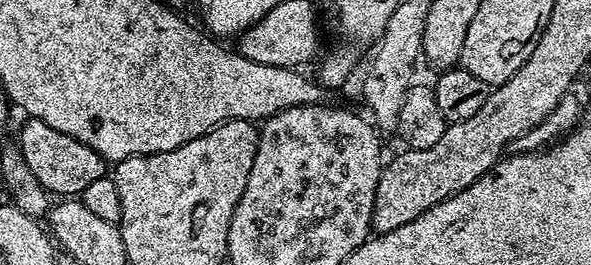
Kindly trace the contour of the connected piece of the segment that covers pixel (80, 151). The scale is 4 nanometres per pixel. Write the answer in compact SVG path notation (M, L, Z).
M26 117L22 130L18 133L16 148L24 155L24 163L36 179L51 195L61 195L70 199L80 195L84 187L91 185L95 179L107 176L108 163L92 147L80 143L80 139L72 139L72 135L64 135L64 131L56 131L56 127L48 127L48 123L40 123L40 119Z

